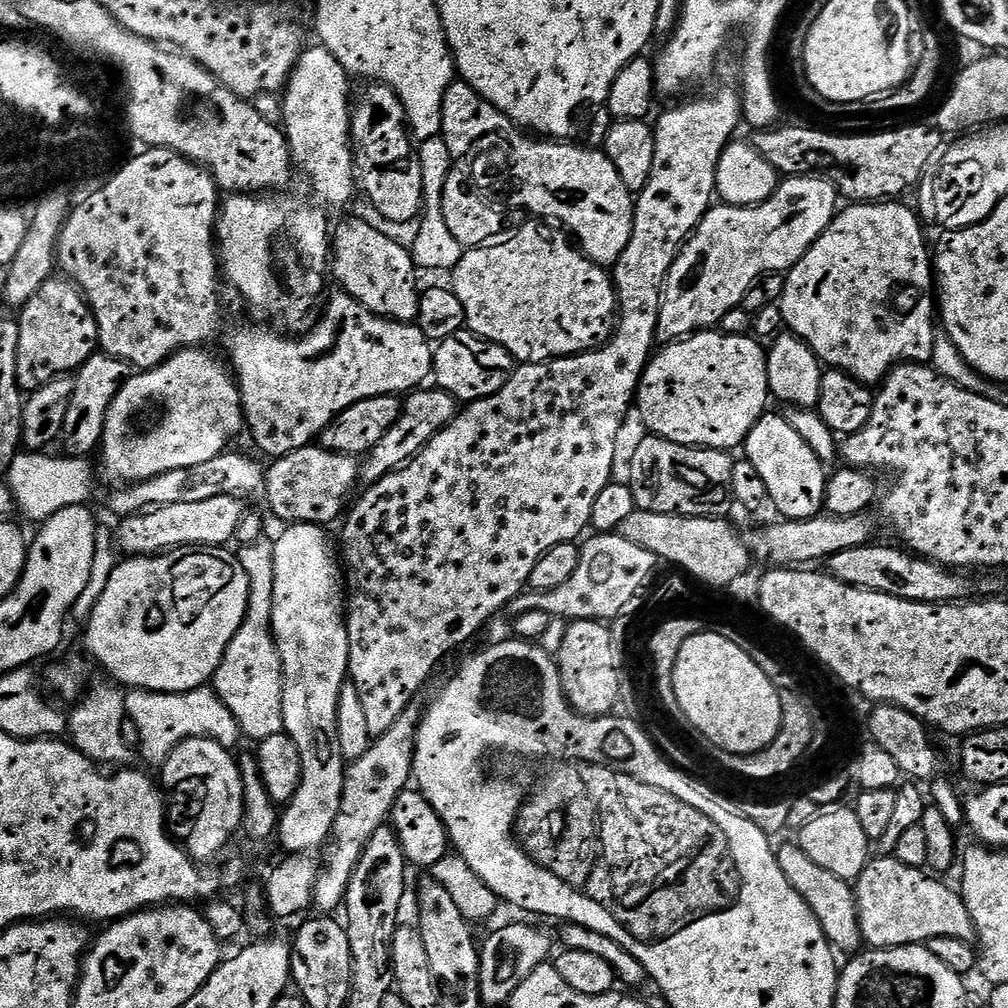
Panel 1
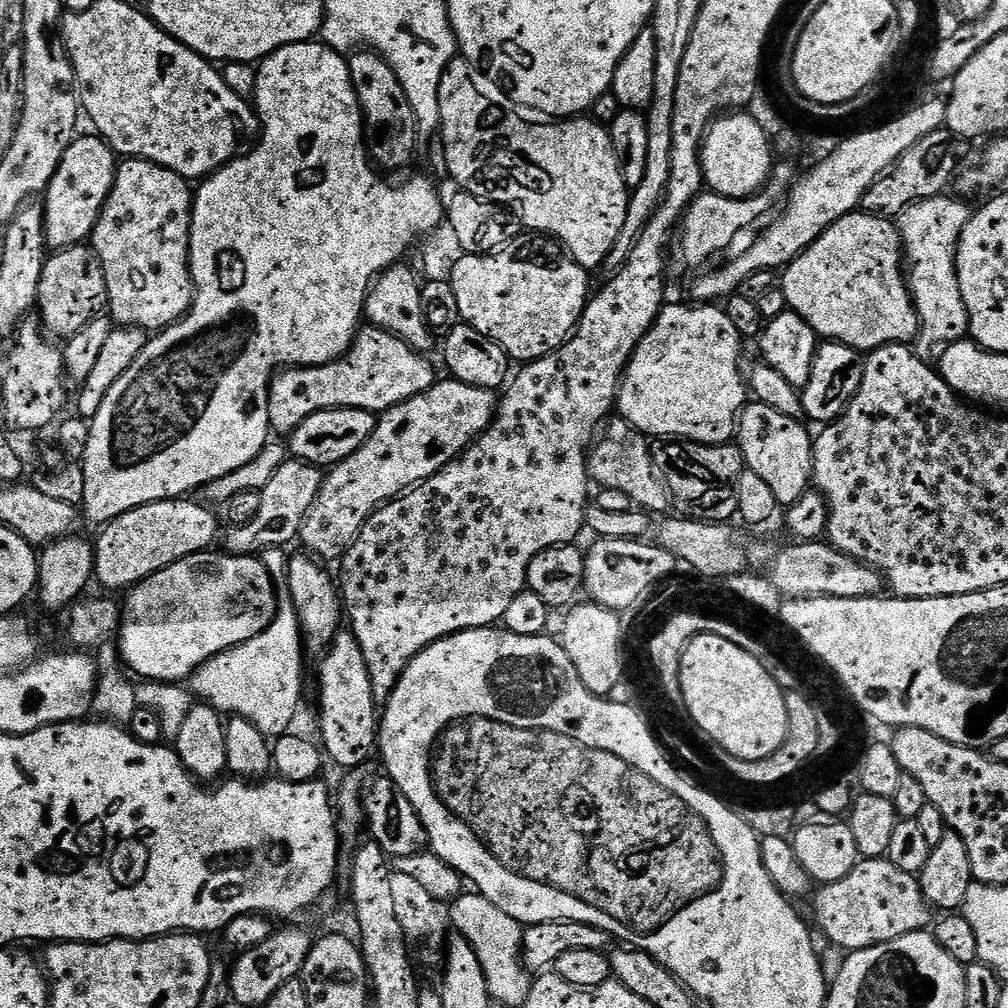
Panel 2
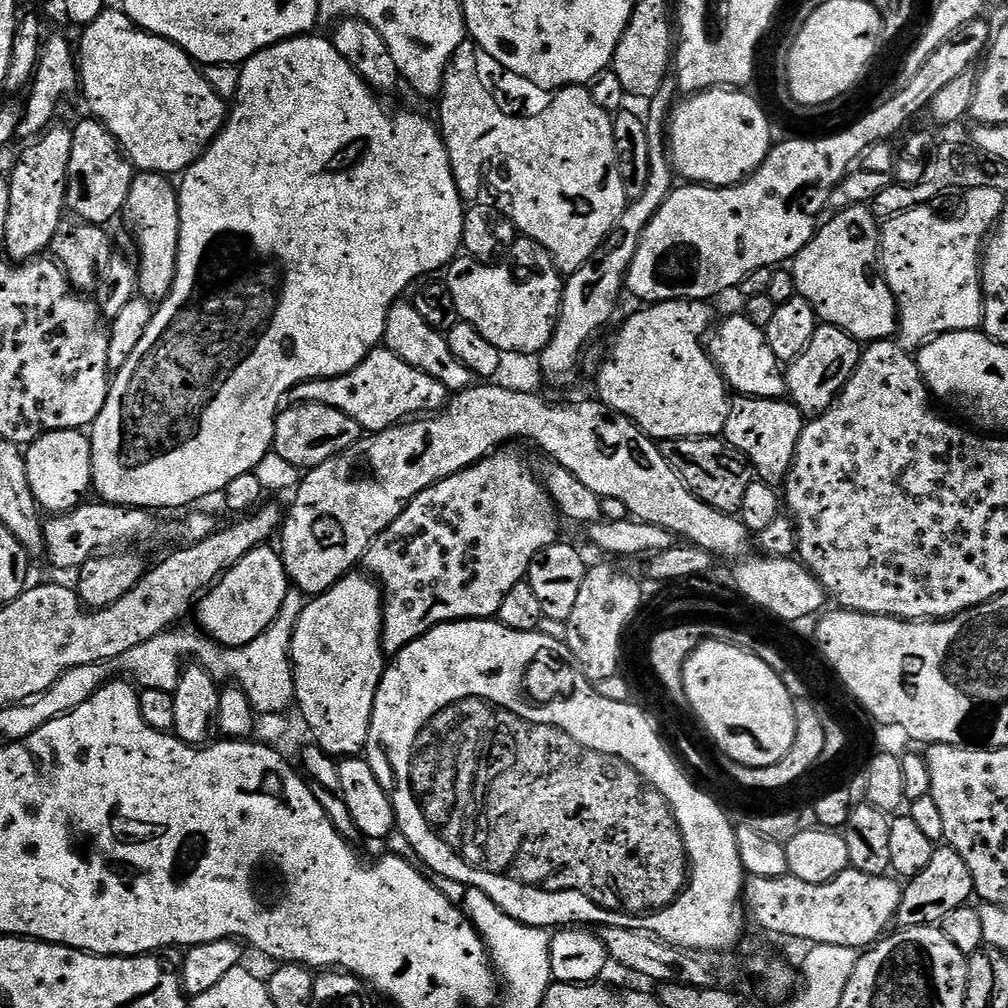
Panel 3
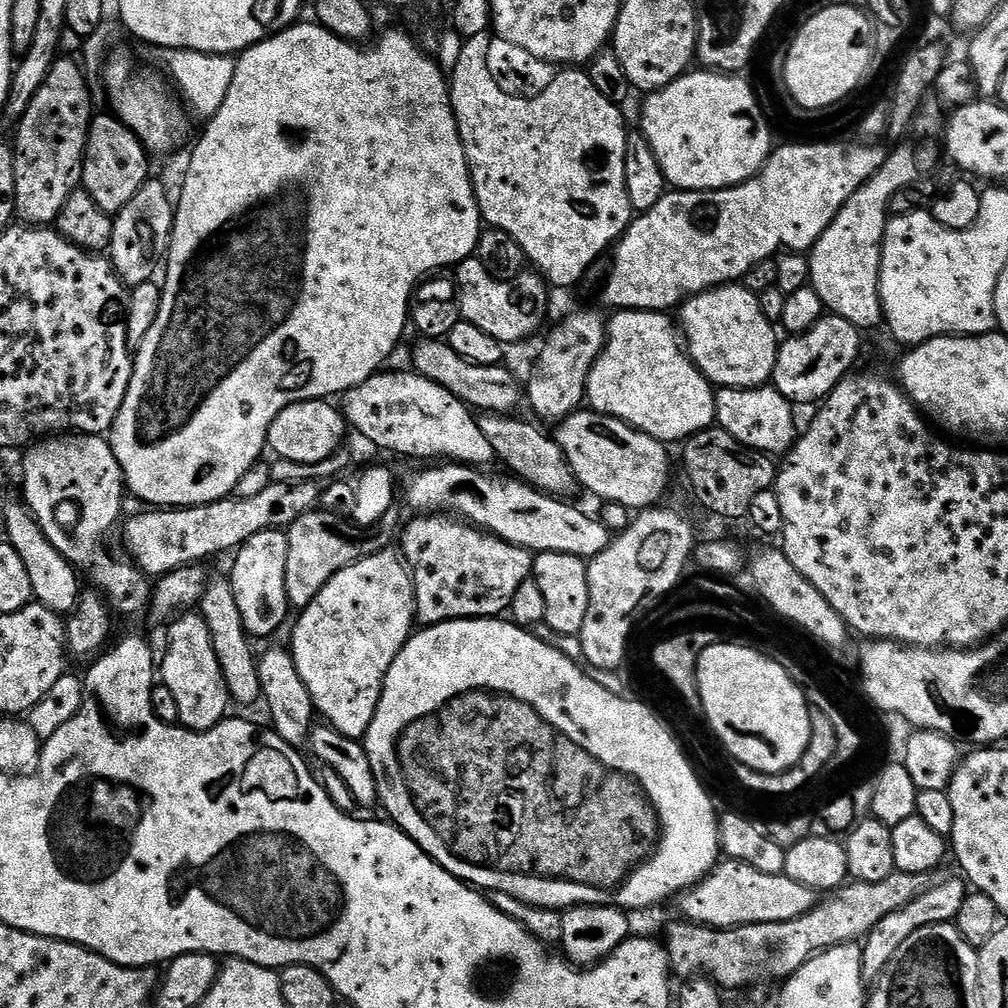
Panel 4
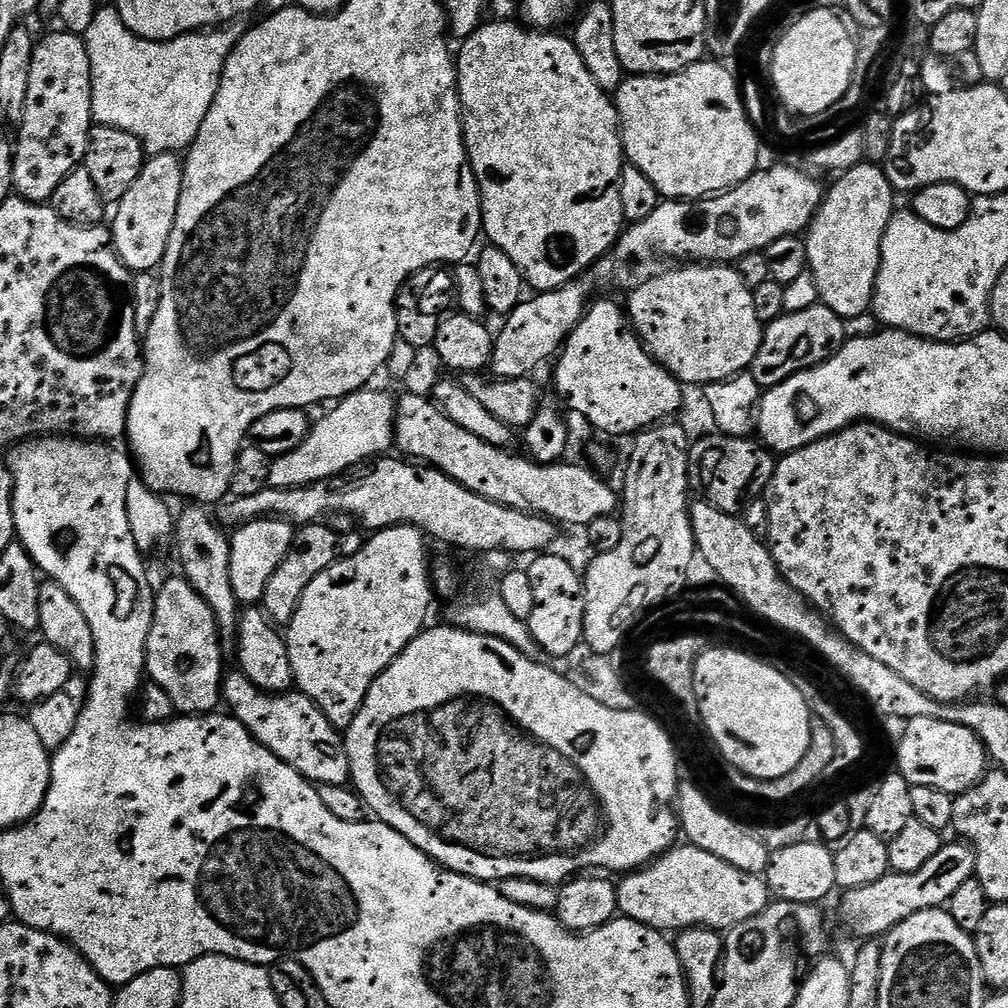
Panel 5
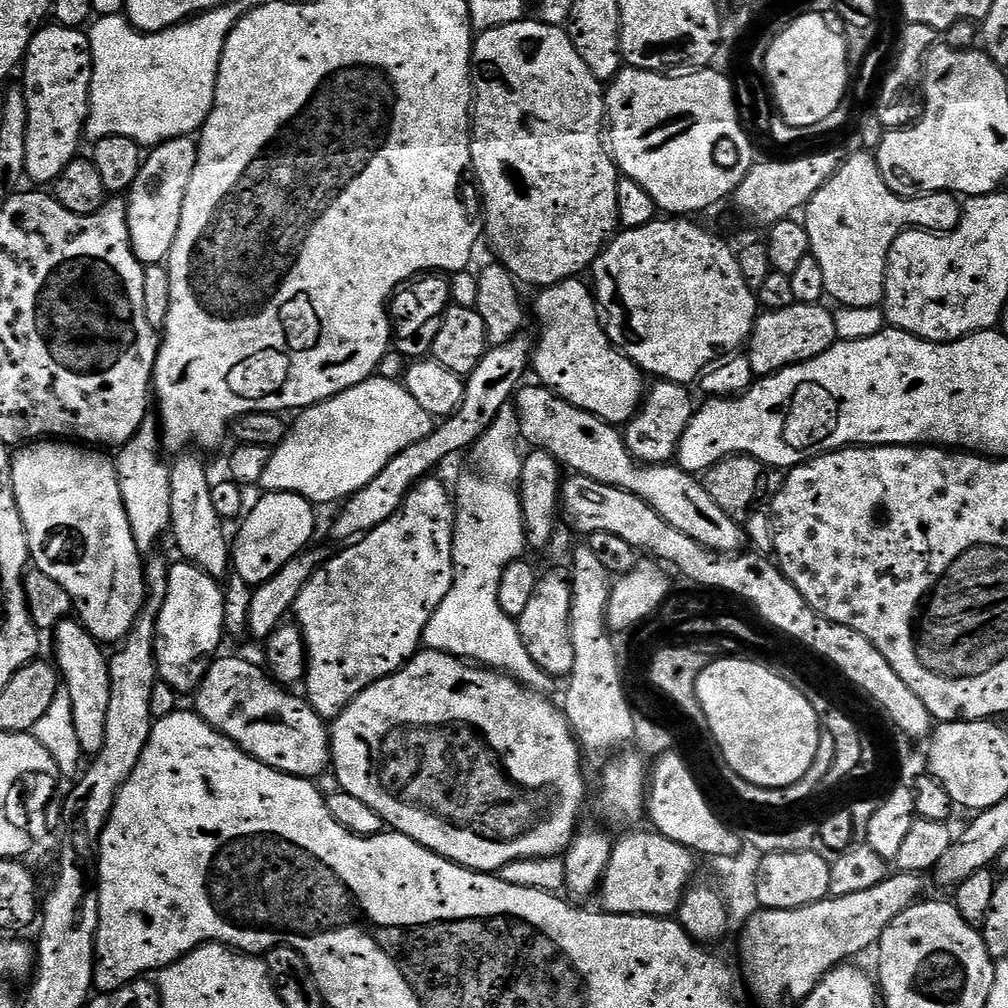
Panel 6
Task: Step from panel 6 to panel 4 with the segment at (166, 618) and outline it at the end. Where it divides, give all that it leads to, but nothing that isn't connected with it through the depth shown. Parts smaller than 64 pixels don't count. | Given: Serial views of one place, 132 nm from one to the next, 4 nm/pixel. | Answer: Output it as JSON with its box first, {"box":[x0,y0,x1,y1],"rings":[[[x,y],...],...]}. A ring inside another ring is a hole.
{"box":[159,610,230,732],"rings":[[[188,610],[177,615],[167,628],[168,649],[164,652],[164,661],[161,664],[159,661],[159,675],[160,672],[164,675],[161,676],[162,683],[174,694],[174,702],[178,702],[180,724],[191,732],[205,732],[225,719],[230,709],[222,666],[218,666],[218,658],[214,658],[214,644],[210,642],[208,627],[199,614]]]}

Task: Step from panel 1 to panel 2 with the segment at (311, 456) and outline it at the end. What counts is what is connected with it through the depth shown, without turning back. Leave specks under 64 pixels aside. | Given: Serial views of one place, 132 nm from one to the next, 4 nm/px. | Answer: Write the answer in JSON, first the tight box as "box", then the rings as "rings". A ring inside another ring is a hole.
{"box":[223,458,325,556],"rings":[[[285,458],[282,466],[278,466],[274,478],[266,482],[259,493],[262,506],[258,514],[248,524],[232,526],[223,533],[223,551],[230,556],[256,556],[263,554],[267,548],[284,548],[291,540],[295,541],[300,534],[300,527],[308,517],[310,506],[318,498],[324,486],[325,473],[315,464],[308,464],[305,460]]]}

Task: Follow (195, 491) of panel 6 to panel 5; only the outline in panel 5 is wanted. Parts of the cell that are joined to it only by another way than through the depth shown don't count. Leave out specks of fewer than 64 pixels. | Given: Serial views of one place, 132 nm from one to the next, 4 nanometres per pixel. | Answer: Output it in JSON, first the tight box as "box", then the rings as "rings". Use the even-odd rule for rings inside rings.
{"box":[174,506,242,649],"rings":[[[188,506],[184,513],[177,515],[174,520],[174,541],[176,552],[180,555],[180,568],[185,580],[202,594],[206,606],[216,619],[216,629],[220,632],[220,643],[225,649],[236,647],[236,627],[240,621],[242,605],[234,594],[234,582],[230,582],[230,550],[232,541],[229,533],[218,523],[217,517],[212,516],[207,507]]]}

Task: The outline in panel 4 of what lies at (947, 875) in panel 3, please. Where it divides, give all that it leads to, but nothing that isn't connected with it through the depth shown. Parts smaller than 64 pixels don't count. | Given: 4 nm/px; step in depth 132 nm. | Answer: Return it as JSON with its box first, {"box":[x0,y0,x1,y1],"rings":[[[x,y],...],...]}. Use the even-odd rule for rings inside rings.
{"box":[862,880,966,982],"rings":[[[944,880],[941,884],[933,883],[924,889],[922,895],[914,898],[906,906],[902,906],[902,910],[894,910],[894,914],[886,914],[886,918],[882,918],[878,926],[870,929],[868,935],[862,940],[862,974],[865,981],[874,982],[878,979],[886,962],[894,958],[898,946],[902,946],[902,942],[910,938],[914,930],[922,930],[922,926],[931,924],[946,924],[955,921],[966,895],[965,881],[960,880]]]}

